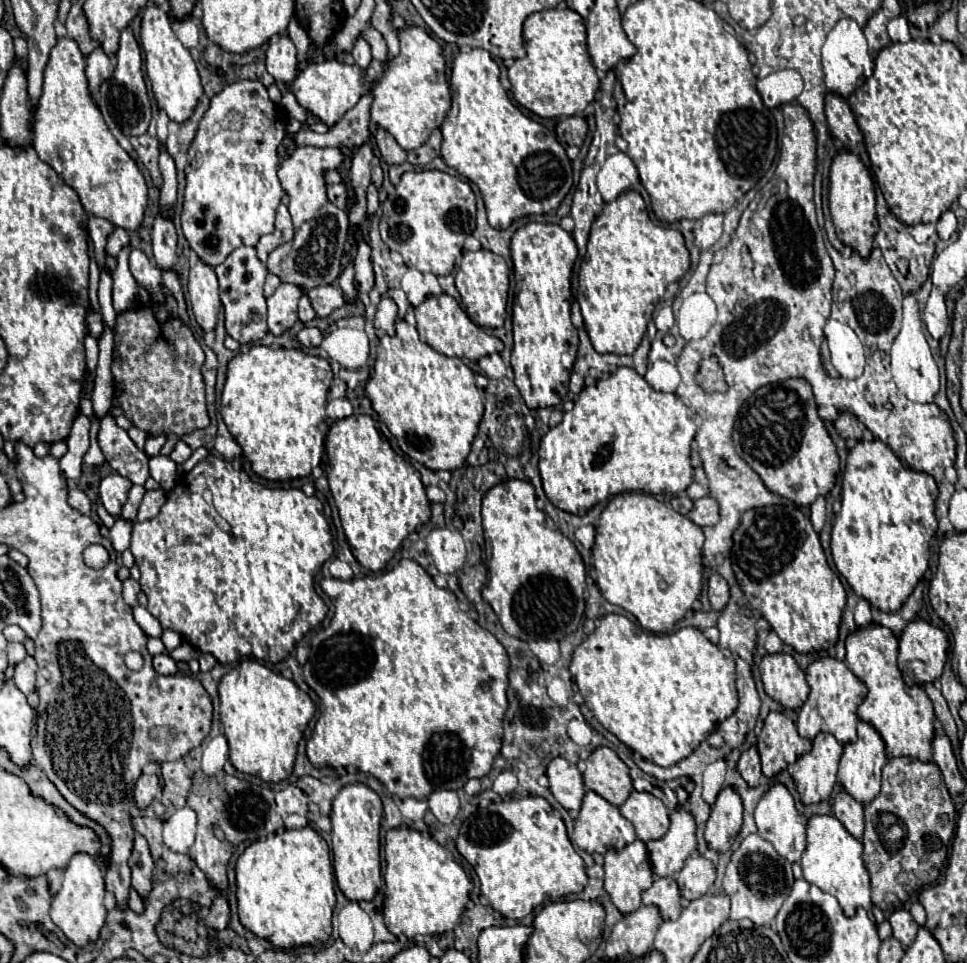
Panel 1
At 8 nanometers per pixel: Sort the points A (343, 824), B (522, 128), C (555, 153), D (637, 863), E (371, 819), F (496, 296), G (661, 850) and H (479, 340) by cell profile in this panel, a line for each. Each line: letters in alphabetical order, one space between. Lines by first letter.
A E
B C
D
F
G
H

